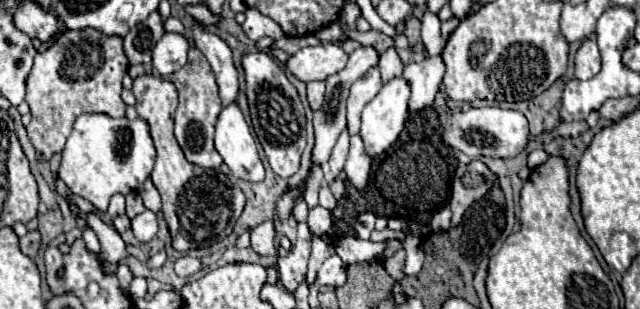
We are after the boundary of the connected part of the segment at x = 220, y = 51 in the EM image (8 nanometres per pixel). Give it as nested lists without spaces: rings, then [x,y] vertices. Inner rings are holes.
[[[196,24],[192,28],[192,36],[194,36],[198,50],[208,58],[212,72],[216,74],[216,84],[220,90],[222,106],[236,104],[240,84],[238,84],[238,70],[234,66],[232,50],[228,48],[228,44],[222,38],[202,30],[200,24]]]

